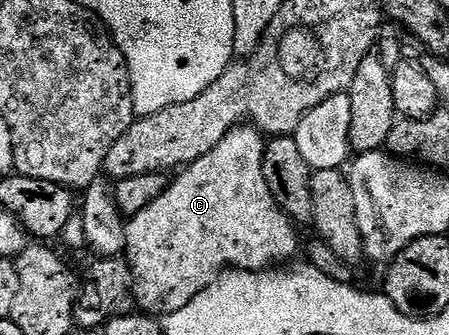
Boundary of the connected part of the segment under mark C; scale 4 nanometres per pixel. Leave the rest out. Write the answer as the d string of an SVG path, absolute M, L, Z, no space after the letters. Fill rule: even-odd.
M237 125L206 157L187 164L177 174L181 175L169 182L158 201L127 220L124 249L132 270L132 295L141 312L153 317L169 315L190 305L222 271L267 271L273 265L285 264L282 262L294 258L299 251L301 254L302 239L300 243L297 224L274 201L266 185L266 173L262 173L265 142L265 136L255 127Z

